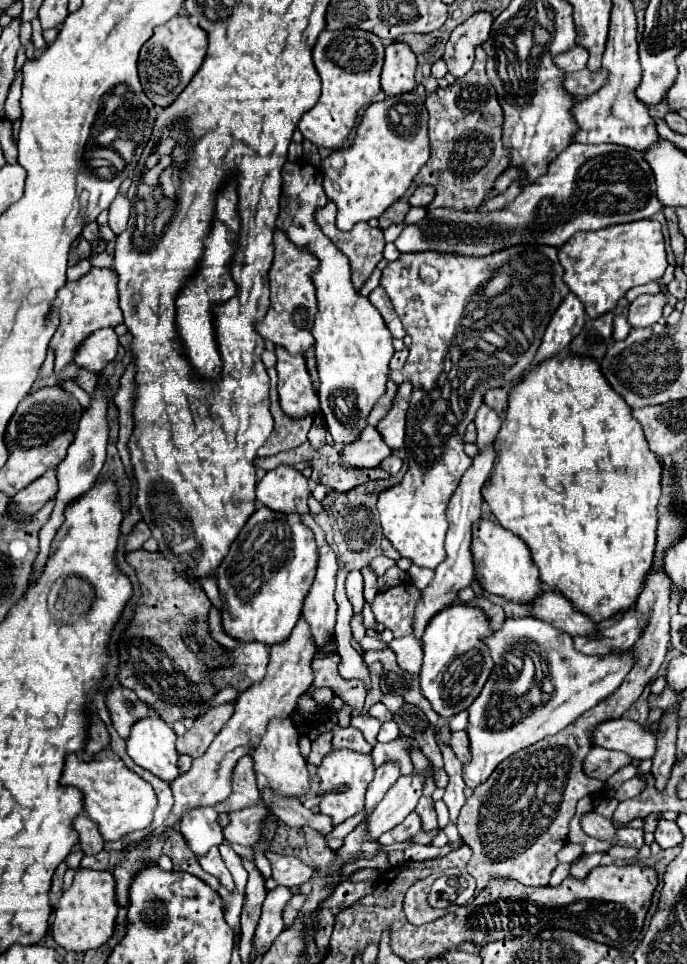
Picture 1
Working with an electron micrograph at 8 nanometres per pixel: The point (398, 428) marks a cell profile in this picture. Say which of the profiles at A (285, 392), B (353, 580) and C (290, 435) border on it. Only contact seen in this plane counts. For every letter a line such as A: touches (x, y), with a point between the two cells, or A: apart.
A: apart
B: apart
C: apart

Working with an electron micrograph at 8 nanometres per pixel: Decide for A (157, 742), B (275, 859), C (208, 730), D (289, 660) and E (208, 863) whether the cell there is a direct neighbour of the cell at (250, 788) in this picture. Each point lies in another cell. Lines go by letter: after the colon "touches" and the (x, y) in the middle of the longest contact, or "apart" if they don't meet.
A: apart
B: apart
C: apart
D: touches (230, 781)
E: apart

